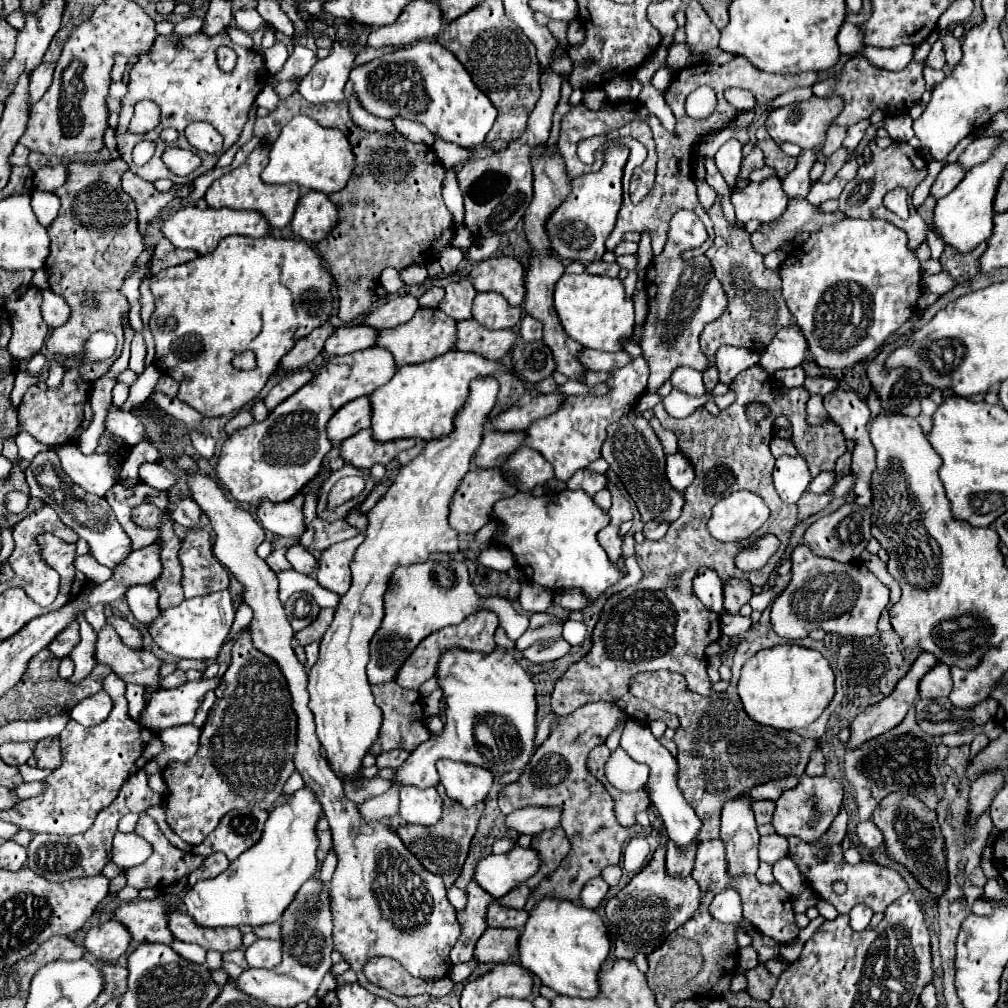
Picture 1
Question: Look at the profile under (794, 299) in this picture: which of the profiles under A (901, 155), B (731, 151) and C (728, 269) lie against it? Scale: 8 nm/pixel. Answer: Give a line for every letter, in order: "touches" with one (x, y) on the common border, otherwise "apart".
A: touches (887, 222)
B: apart
C: touches (784, 298)

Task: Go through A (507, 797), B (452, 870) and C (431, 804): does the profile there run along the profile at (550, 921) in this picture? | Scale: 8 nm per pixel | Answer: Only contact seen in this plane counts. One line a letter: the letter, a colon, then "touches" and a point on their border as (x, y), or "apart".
A: touches (554, 897)
B: apart
C: apart

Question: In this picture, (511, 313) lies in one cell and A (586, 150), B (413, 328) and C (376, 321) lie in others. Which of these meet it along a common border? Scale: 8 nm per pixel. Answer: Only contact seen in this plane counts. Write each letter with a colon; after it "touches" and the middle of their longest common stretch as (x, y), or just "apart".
A: apart
B: apart
C: apart

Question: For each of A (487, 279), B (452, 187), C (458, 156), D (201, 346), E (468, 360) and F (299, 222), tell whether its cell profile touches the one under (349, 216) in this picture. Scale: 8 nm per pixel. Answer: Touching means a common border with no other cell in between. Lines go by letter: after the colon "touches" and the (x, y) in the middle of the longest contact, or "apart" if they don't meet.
A: apart
B: touches (443, 199)
C: touches (438, 158)
D: touches (329, 272)
E: apart
F: touches (336, 220)

